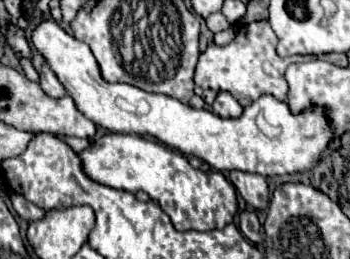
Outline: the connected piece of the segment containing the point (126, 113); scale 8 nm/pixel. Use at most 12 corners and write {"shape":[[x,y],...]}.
{"shape":[[35,25],[77,111],[215,171],[309,171],[333,137],[323,107],[273,95],[237,119],[107,83],[89,45]]}

